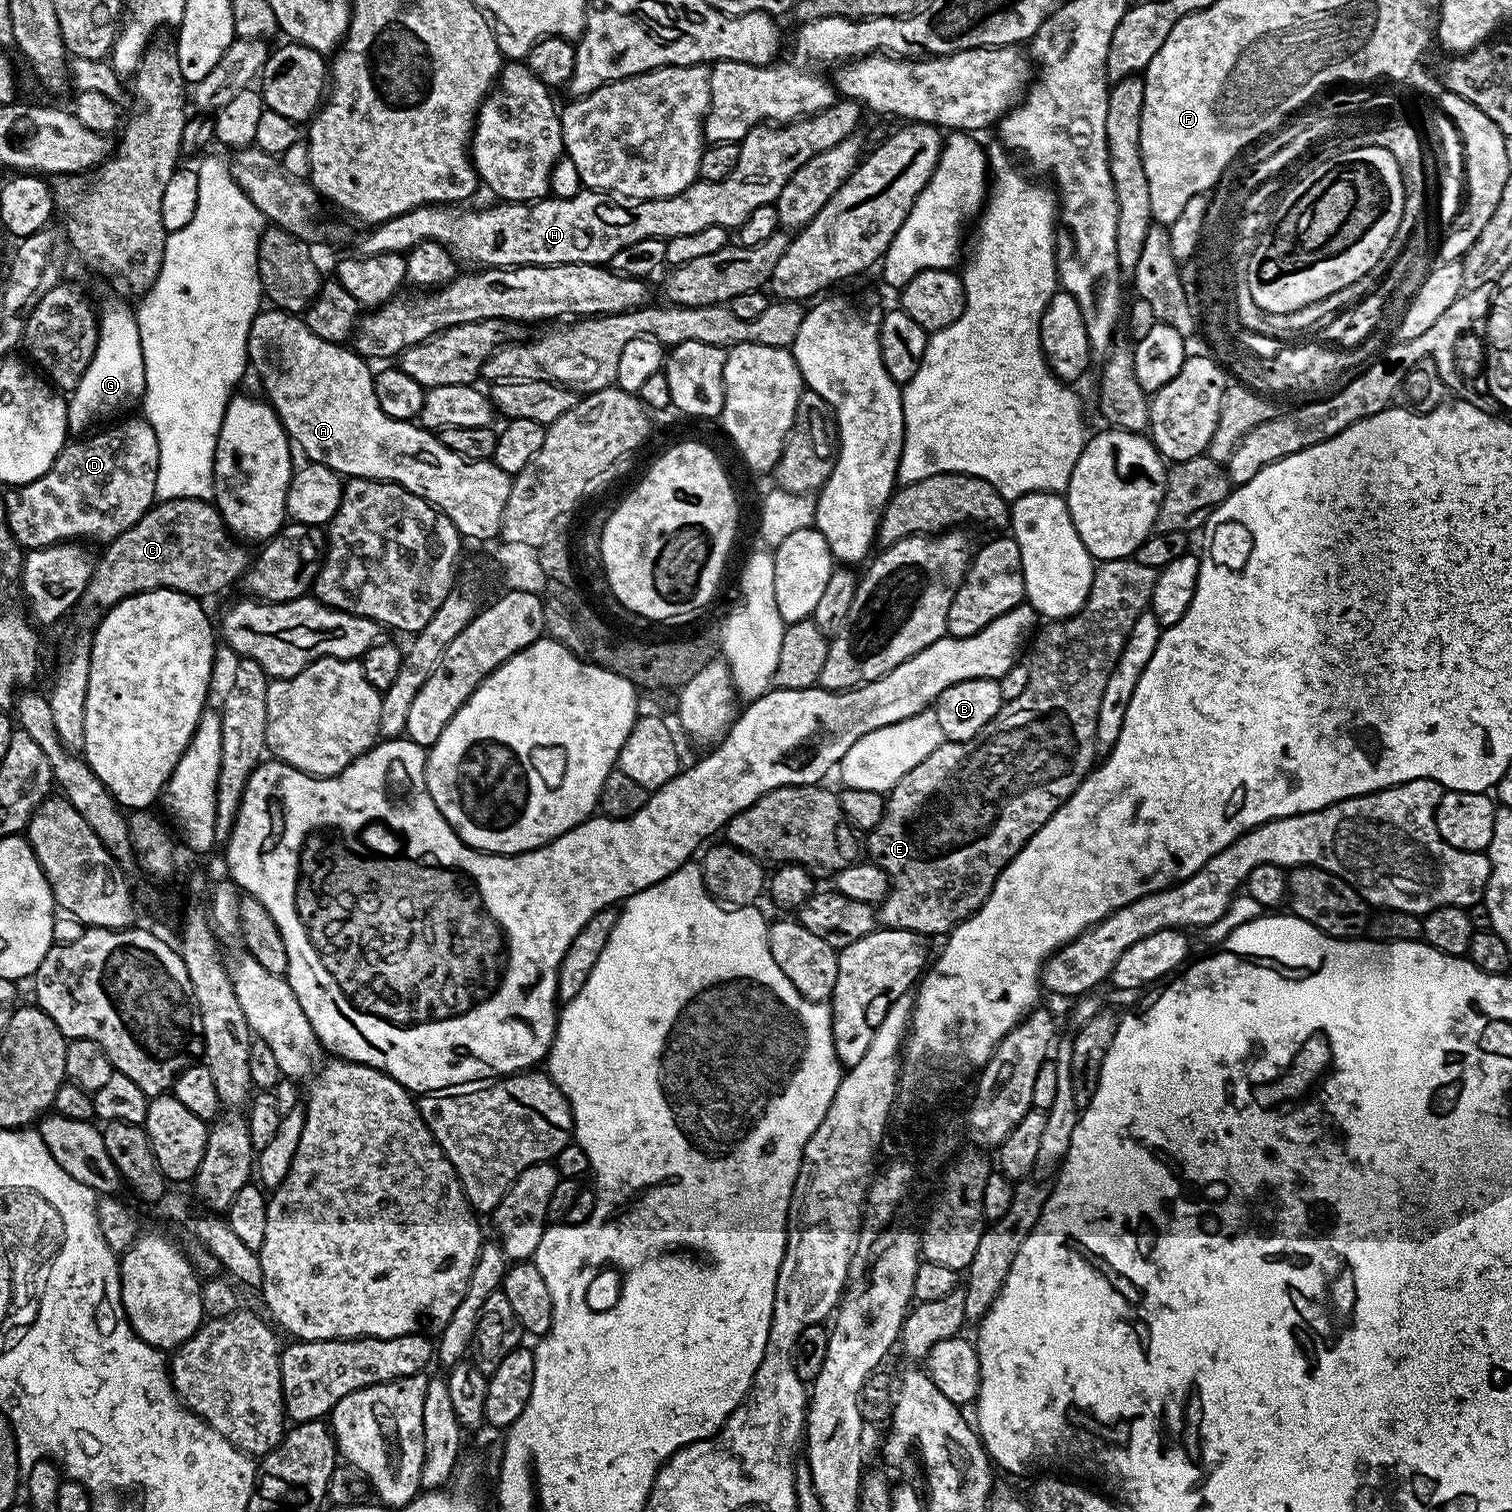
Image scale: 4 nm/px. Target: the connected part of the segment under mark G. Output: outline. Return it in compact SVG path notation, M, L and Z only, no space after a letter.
M116 298L120 300L116 300L113 304L108 304L102 311L99 313L98 319L100 322L100 333L98 334L98 342L96 343L96 353L94 354L94 358L90 362L90 366L86 366L86 374L82 374L82 378L78 382L78 386L74 389L71 389L70 395L67 397L68 403L68 430L69 433L72 434L84 434L89 431L93 426L91 424L96 424L99 420L108 420L111 416L119 417L121 414L119 412L124 412L127 408L132 408L141 403L144 398L144 387L146 386L146 374L144 373L144 359L142 358L142 342L140 341L140 335L138 334L138 322L136 321L136 313L134 311L133 305L128 305L124 298Z

